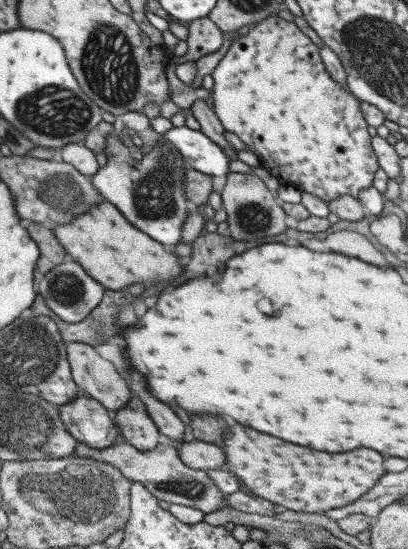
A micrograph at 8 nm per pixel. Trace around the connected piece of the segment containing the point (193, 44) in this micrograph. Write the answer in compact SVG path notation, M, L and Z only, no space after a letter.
M206 16L185 24L187 27L186 44L188 50L176 57L174 64L196 61L200 56L213 53L222 46L222 31Z

